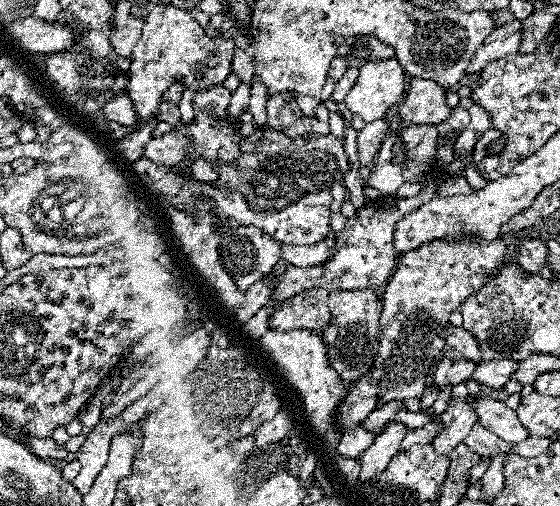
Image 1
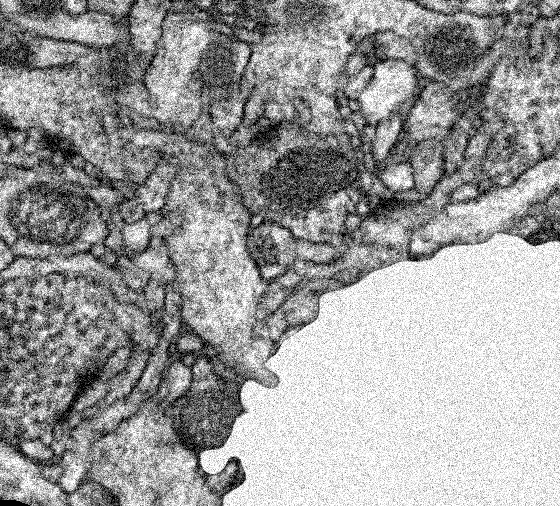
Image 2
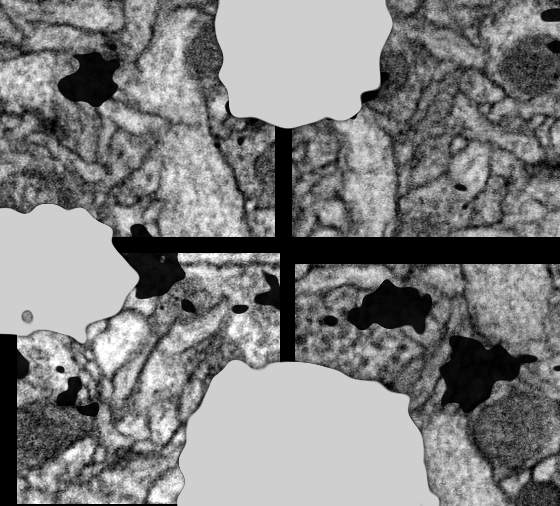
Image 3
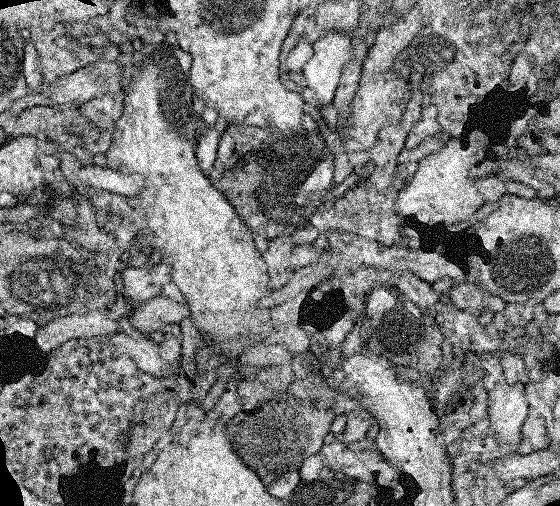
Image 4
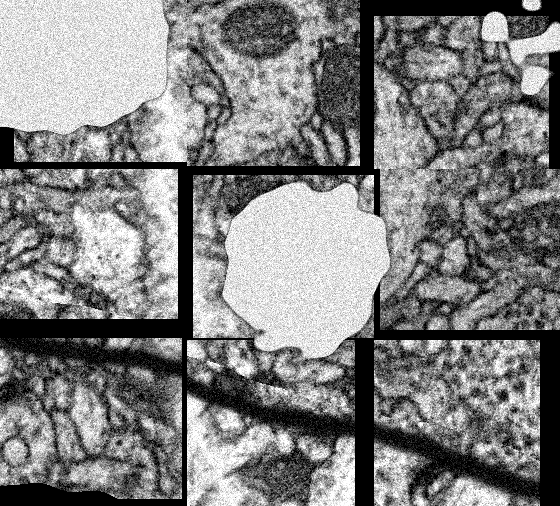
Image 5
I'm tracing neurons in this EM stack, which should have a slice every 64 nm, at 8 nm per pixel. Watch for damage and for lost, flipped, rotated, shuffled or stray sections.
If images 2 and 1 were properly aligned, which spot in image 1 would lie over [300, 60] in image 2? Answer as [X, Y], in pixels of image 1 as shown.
[282, 62]

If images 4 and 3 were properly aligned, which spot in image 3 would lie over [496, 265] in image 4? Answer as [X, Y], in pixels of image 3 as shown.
[506, 57]

